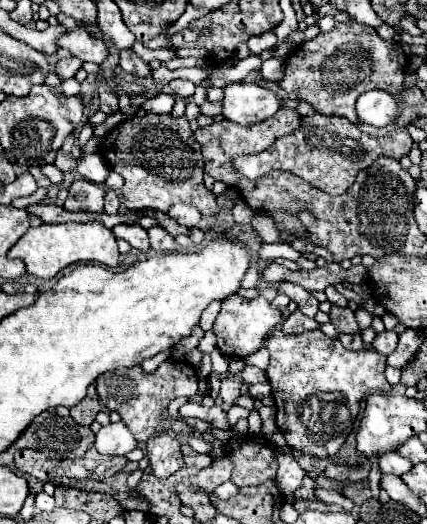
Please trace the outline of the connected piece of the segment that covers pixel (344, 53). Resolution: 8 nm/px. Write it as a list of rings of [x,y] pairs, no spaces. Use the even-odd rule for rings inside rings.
[[[349,20],[335,24],[333,30],[319,34],[309,42],[299,44],[295,52],[285,60],[285,76],[277,84],[289,94],[297,92],[297,98],[309,102],[319,114],[349,118],[353,124],[359,126],[359,130],[383,136],[389,134],[395,126],[391,124],[377,130],[367,124],[361,124],[359,118],[355,116],[355,100],[361,92],[373,88],[401,94],[405,90],[403,88],[405,68],[407,58],[395,42],[385,42],[373,28]]]

